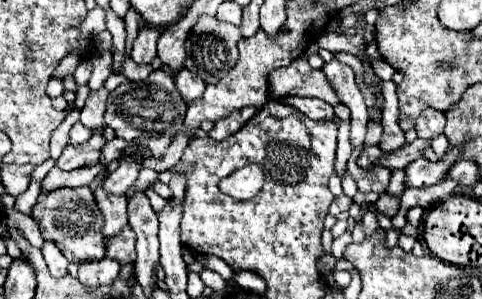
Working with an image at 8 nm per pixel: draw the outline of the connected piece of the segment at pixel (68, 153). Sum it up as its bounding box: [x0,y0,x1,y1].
[57,130,105,170]

